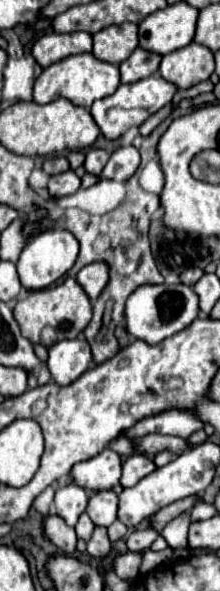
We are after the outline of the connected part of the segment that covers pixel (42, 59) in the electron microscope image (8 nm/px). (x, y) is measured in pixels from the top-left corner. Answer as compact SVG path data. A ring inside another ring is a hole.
M46 33L32 45L32 57L38 65L48 67L64 57L92 51L92 37L88 33Z

